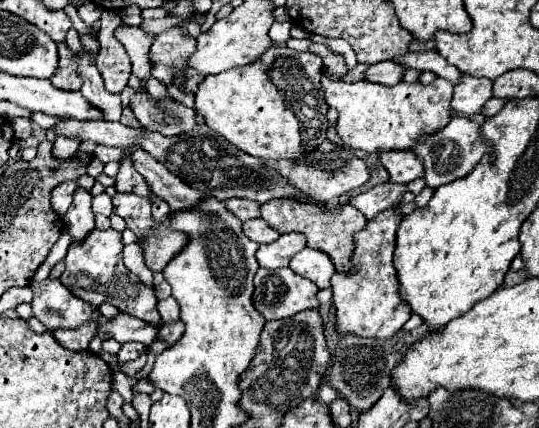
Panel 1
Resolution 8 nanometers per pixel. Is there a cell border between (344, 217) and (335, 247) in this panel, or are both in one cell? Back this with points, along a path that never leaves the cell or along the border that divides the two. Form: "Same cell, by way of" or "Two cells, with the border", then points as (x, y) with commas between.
Same cell, by way of (337, 222), (331, 240)

